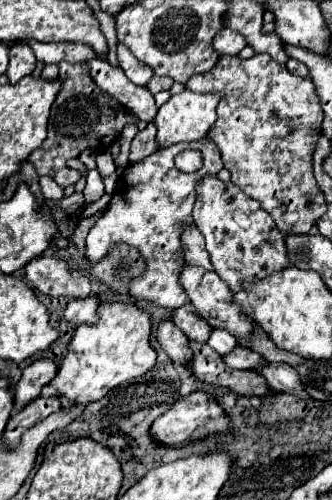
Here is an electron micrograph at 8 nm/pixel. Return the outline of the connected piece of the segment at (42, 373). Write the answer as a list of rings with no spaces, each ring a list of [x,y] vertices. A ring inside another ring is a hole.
[[[38,359],[22,371],[22,379],[16,385],[16,405],[26,405],[36,399],[44,385],[48,385],[56,375],[56,363],[52,359]]]

